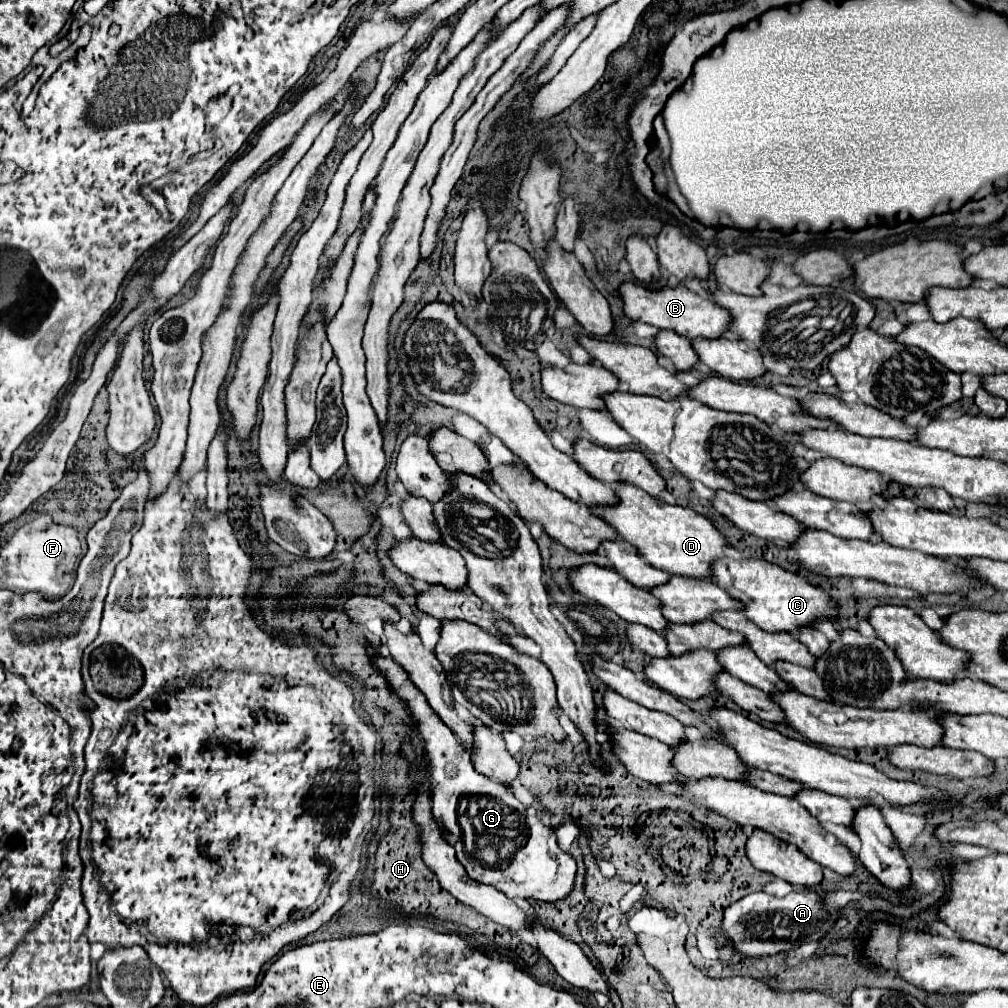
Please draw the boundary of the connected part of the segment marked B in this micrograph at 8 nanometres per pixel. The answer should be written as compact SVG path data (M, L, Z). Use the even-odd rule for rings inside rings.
M627 282L621 286L621 298L625 302L627 318L657 326L659 330L675 330L679 336L685 336L689 340L697 340L697 338L717 340L723 336L725 330L729 330L729 326L733 322L733 316L725 308L721 308L719 304L715 304L711 300L697 296L695 292L687 290L683 284L679 284L675 288L667 286L663 290L653 292L643 286Z

